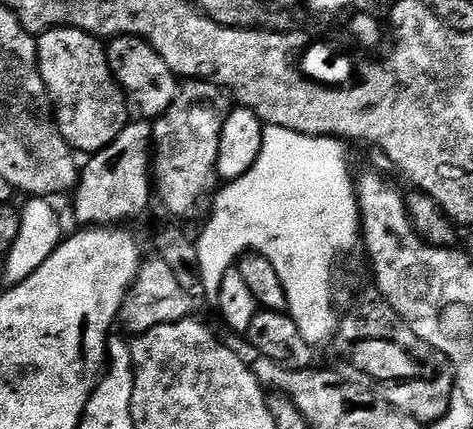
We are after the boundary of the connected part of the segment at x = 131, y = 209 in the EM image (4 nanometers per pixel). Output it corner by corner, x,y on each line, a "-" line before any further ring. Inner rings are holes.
131,121
112,144
97,151
87,162
90,163
87,166
85,163
72,194
74,214
83,227
130,224
149,208
150,194
152,198
152,126
149,121

